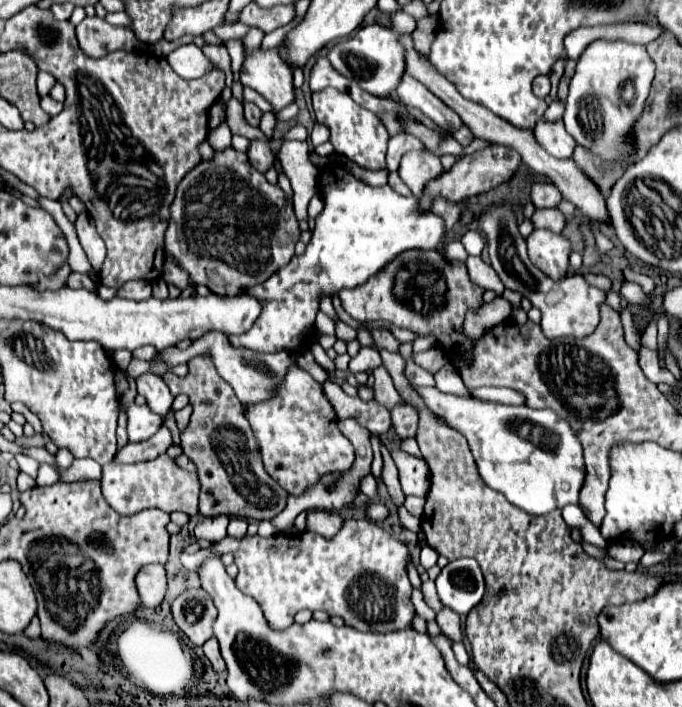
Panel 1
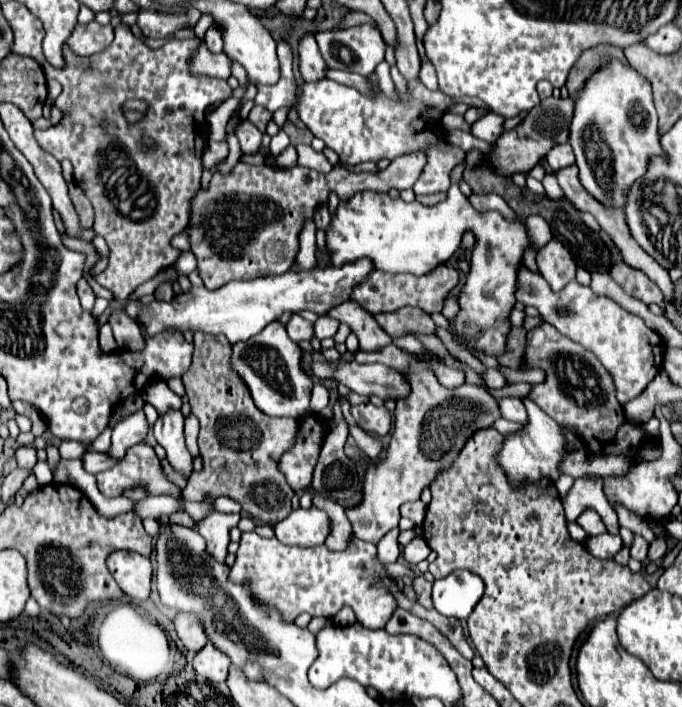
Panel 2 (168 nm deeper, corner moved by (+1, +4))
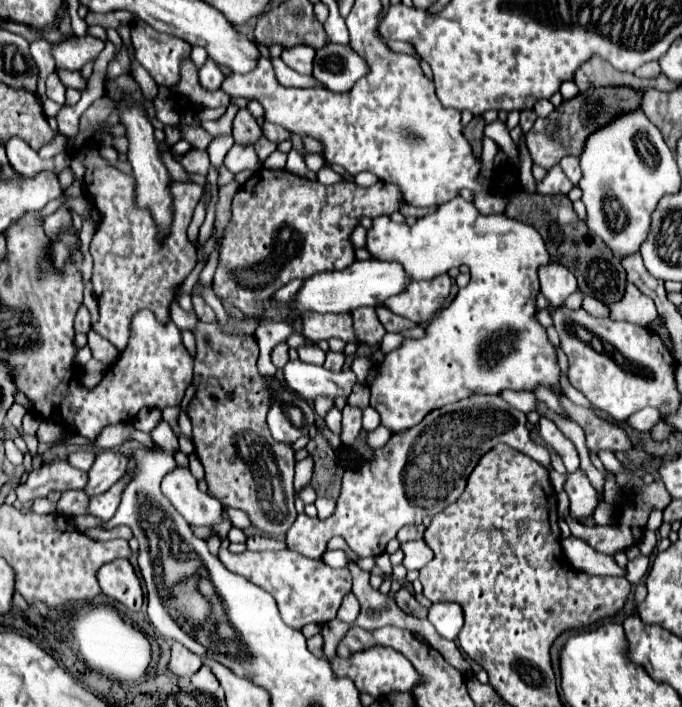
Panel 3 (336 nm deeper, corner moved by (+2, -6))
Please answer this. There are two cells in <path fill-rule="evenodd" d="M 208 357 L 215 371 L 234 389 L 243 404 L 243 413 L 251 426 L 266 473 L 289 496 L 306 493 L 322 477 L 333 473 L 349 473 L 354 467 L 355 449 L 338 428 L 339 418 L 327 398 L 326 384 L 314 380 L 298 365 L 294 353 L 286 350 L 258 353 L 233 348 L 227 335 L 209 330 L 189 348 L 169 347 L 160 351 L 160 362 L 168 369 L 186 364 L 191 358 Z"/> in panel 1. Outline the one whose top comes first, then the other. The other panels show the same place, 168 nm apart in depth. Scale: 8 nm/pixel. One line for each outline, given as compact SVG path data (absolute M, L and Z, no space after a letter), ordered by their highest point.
M209 330L209 333L204 333L202 337L197 338L197 341L192 341L190 347L185 350L169 347L169 349L160 351L160 362L163 362L170 370L174 366L186 364L190 362L191 358L197 357L210 358L215 371L225 382L230 384L231 389L234 389L234 394L243 405L270 399L272 389L283 380L287 368L295 362L294 353L286 350L274 353L258 353L248 349L233 348L227 335L219 332L219 330Z
M298 361L287 368L283 380L272 389L270 399L244 404L243 413L258 444L266 473L289 496L304 494L315 483L320 483L322 477L333 473L349 473L351 467L354 467L355 449L338 428L339 418L327 398L326 384L314 380L307 370L298 365Z

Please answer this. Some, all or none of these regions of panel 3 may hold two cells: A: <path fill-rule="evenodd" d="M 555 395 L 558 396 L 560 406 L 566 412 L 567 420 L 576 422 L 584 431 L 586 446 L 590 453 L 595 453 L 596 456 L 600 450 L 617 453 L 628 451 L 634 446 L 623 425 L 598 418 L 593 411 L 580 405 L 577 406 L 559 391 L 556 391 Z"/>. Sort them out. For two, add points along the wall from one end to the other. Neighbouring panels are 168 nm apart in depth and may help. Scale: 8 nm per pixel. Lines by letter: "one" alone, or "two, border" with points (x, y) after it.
A: one

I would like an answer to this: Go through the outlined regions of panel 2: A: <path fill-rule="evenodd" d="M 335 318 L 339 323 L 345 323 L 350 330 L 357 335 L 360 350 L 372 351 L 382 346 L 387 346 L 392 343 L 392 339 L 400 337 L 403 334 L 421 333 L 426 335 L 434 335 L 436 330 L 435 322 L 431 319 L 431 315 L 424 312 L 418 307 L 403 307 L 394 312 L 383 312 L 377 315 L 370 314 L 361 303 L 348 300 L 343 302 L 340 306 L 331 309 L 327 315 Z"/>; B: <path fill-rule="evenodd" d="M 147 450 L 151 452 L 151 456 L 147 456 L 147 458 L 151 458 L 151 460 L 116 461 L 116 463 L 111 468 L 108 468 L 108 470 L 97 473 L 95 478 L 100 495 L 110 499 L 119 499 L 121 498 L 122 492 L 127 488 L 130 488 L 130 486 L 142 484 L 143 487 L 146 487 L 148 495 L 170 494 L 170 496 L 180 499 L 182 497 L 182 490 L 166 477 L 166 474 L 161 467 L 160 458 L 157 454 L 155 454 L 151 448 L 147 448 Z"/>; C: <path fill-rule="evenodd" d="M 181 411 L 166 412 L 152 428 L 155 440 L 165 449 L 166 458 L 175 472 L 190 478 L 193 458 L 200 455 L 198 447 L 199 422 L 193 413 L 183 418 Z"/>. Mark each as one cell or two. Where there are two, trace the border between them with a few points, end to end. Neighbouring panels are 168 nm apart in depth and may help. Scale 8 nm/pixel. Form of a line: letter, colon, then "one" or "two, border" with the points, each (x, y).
A: two, border (374, 315), (377, 324), (391, 339)
B: one
C: two, border (184, 419), (184, 442), (186, 448), (194, 456)

